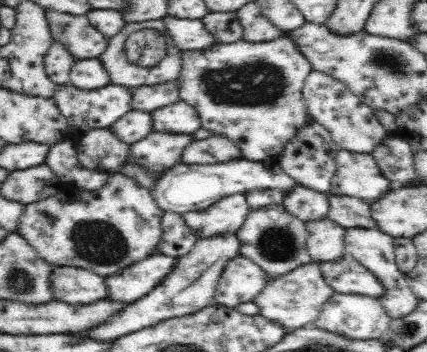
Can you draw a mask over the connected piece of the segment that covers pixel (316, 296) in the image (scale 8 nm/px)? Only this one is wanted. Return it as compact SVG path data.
M311 263L299 266L282 276L271 278L267 285L259 291L258 296L253 299L259 309L259 315L268 320L281 324L286 332L311 326L311 323L319 317L321 308L334 294L331 286L325 281L319 263Z

